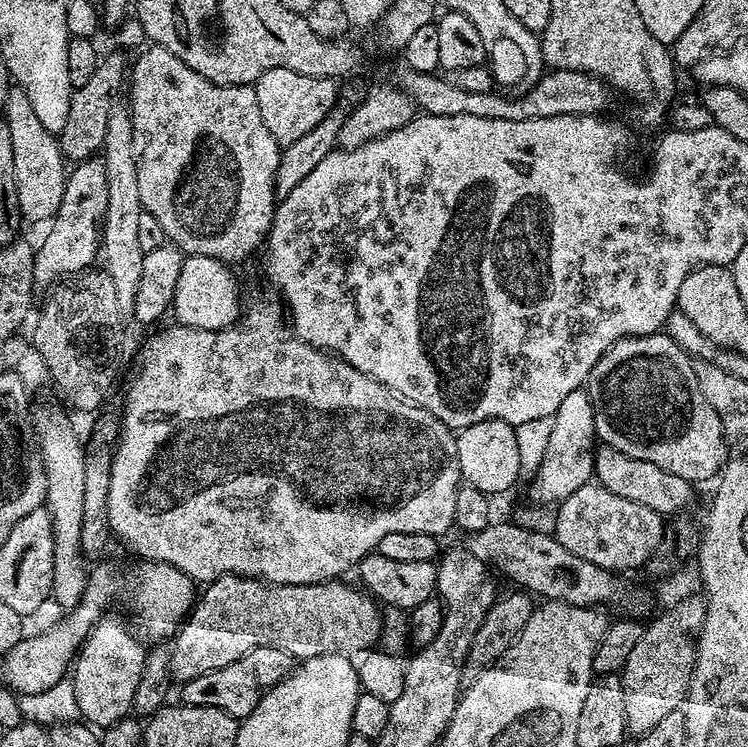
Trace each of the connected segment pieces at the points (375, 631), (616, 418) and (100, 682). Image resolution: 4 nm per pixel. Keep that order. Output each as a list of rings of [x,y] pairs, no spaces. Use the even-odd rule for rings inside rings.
[[[219,576],[205,587],[208,588],[205,592],[203,589],[203,591],[199,593],[198,599],[193,603],[192,610],[188,614],[188,619],[181,624],[179,632],[176,633],[174,639],[171,641],[168,651],[170,654],[171,679],[183,685],[194,678],[199,678],[201,674],[210,674],[210,670],[222,670],[222,666],[230,666],[230,662],[238,662],[238,658],[250,654],[256,648],[282,650],[287,656],[293,657],[297,661],[309,660],[310,658],[321,656],[327,652],[342,652],[345,654],[353,654],[352,652],[358,652],[357,654],[367,653],[369,649],[375,645],[372,643],[374,643],[375,640],[377,643],[382,636],[381,609],[371,595],[365,594],[363,591],[360,591],[360,593],[356,589],[351,588],[350,585],[340,583],[344,582],[325,582],[323,584],[270,584],[254,580],[250,576]]]
[[[663,331],[616,340],[614,346],[602,354],[586,381],[597,441],[622,454],[630,454],[630,458],[654,462],[654,466],[662,466],[662,470],[670,470],[670,474],[678,474],[678,478],[699,482],[713,475],[713,479],[729,459],[730,445],[724,438],[718,414],[714,414],[710,402],[706,402],[698,386],[693,363],[693,357],[679,348]]]
[[[101,620],[92,627],[70,669],[80,715],[100,730],[125,719],[132,712],[134,690],[138,690],[138,681],[142,679],[146,648],[141,637],[129,625],[128,628],[120,620]]]

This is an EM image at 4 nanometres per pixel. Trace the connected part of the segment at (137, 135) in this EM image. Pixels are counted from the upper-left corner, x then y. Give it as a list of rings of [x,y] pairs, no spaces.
[[[148,46],[148,49],[146,49],[137,60],[134,60],[134,63],[130,68],[130,88],[131,84],[132,104],[130,103],[130,111],[132,113],[132,125],[134,126],[134,162],[138,166],[138,198],[142,202],[144,211],[154,214],[154,218],[158,218],[158,222],[162,226],[165,237],[167,237],[171,243],[180,247],[181,252],[189,256],[209,256],[215,260],[221,260],[223,264],[237,266],[236,264],[242,263],[247,256],[252,256],[255,252],[257,255],[258,249],[267,241],[268,231],[272,228],[272,215],[276,213],[278,197],[274,181],[276,178],[276,171],[278,170],[282,146],[274,138],[274,134],[270,134],[270,130],[266,130],[266,122],[262,122],[262,110],[258,110],[258,94],[256,93],[255,87],[250,84],[215,84],[214,82],[210,82],[206,78],[202,78],[202,74],[198,74],[198,70],[190,70],[190,66],[186,66],[186,62],[182,62],[182,58],[174,58],[174,54],[170,54],[170,50],[166,50],[159,46]]]

